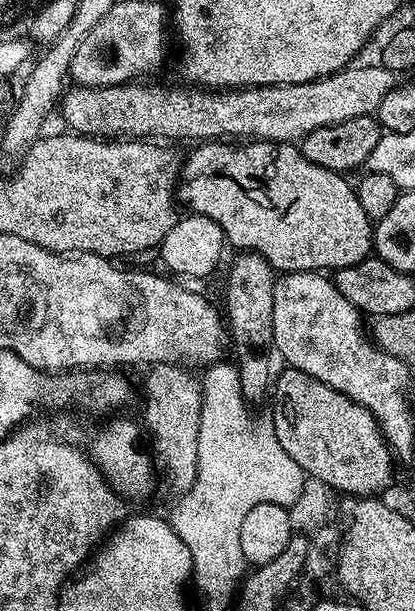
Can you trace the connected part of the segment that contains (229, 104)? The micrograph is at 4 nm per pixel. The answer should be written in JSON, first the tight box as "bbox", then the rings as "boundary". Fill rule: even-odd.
{"bbox":[61,65,397,142],"boundary":[[[348,65],[346,70],[338,70],[328,78],[305,84],[288,86],[249,86],[246,88],[228,88],[226,90],[208,90],[206,88],[183,88],[187,90],[162,90],[155,86],[146,90],[141,84],[122,86],[75,86],[68,89],[61,99],[63,118],[74,133],[84,136],[130,136],[135,140],[167,138],[199,138],[195,140],[262,140],[265,142],[289,142],[302,140],[306,134],[329,124],[341,124],[357,116],[374,115],[381,100],[397,84],[396,75],[385,67]]]}

